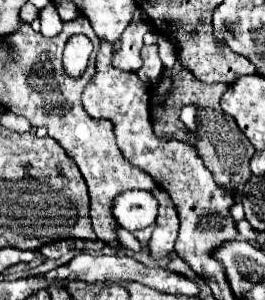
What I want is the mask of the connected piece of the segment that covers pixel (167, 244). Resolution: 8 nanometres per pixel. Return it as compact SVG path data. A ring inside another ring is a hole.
M160 187L152 189L152 195L158 201L158 219L156 229L148 242L148 249L154 259L161 259L174 251L176 233L178 233L178 215L174 209L174 203L170 201L170 195L162 191Z

